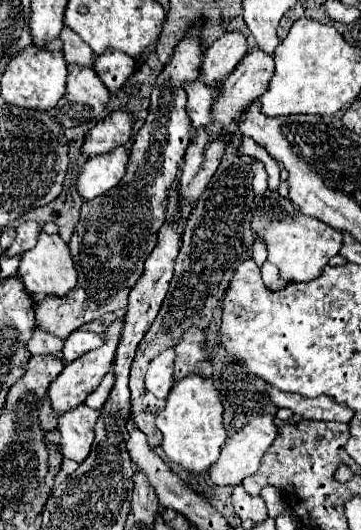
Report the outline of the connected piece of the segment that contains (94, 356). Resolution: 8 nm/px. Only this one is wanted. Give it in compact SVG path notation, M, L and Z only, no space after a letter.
M115 320L113 324L107 326L107 330L101 334L101 340L103 340L103 346L93 350L93 352L87 352L83 354L79 360L73 360L69 364L65 364L63 372L51 382L49 386L49 400L51 400L51 406L61 414L69 408L75 408L77 404L83 404L85 398L99 386L101 378L111 370L113 366L113 360L115 360L115 352L117 352L117 344L121 342L121 332L123 332L123 320Z

